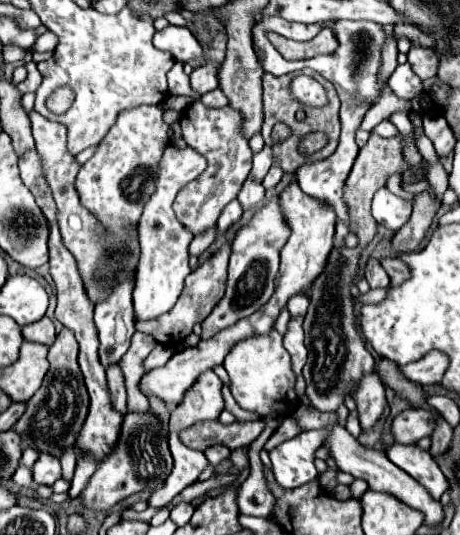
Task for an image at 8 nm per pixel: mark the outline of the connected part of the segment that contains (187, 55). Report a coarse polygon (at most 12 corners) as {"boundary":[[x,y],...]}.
{"boundary":[[184,26],[154,34],[154,46],[188,62],[202,46]]}

